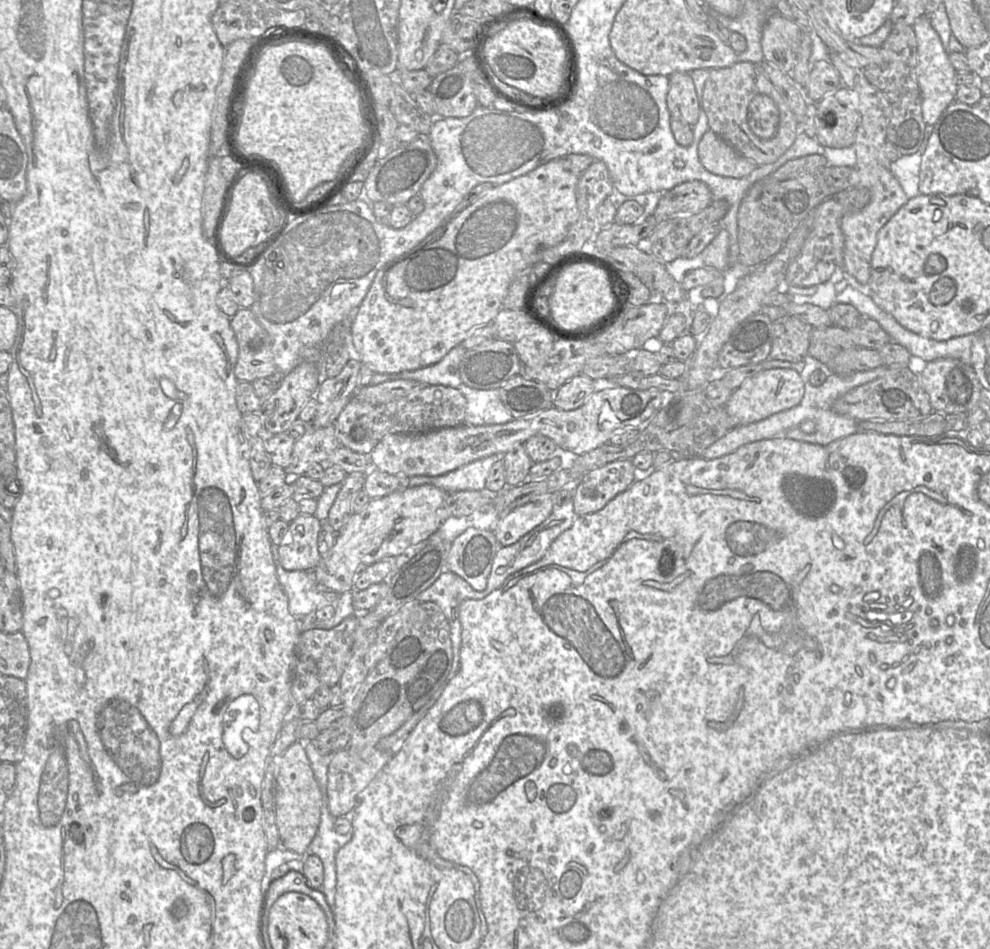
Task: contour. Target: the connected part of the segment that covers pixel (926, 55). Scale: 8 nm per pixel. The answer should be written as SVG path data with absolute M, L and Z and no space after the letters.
M918 18L914 25L917 40L916 76L921 92L922 118L926 125L934 125L944 110L956 100L957 84L955 73L949 61L948 54L943 48L941 39L931 25L930 19Z

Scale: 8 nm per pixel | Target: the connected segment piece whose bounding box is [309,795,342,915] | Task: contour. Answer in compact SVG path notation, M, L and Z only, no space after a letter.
M322 795L321 820L309 846L309 853L318 856L323 863L324 880L321 887L315 889L323 892L333 915L337 886L336 855L341 847L342 839L335 832L335 819L329 812L328 795Z

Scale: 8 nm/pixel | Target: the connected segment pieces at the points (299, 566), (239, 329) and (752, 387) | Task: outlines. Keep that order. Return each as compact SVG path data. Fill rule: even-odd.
M300 514L289 523L286 538L278 546L282 567L288 571L311 571L320 562L318 535L321 521L314 515Z
M239 308L230 320L238 343L236 379L252 383L258 378L270 377L277 369L268 332L249 308Z
M771 368L746 379L733 391L725 409L733 420L733 425L742 426L763 420L775 413L798 405L804 396L804 381L801 375L790 368Z

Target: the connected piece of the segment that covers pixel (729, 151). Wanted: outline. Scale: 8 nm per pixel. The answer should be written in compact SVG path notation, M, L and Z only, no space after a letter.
M711 129L705 132L699 142L698 158L709 172L732 178L745 177L757 166L752 160L740 155Z

